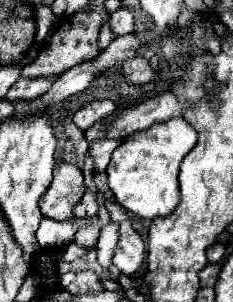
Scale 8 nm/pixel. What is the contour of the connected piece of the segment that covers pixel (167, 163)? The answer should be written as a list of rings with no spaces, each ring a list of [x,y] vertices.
[[[172,118],[162,124],[150,126],[150,130],[130,134],[120,148],[112,152],[108,164],[108,184],[128,212],[138,218],[152,220],[156,216],[168,216],[180,204],[178,168],[182,158],[196,146],[198,134],[184,118]]]

